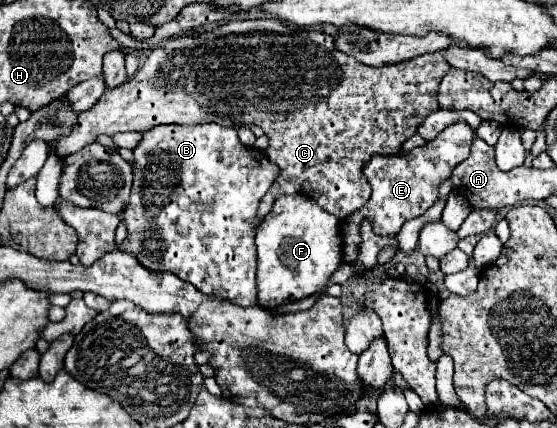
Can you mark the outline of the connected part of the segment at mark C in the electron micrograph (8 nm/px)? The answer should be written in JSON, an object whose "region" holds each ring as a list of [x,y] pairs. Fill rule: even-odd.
{"region":[[[267,18],[267,20],[235,20],[235,22],[227,22],[227,24],[221,24],[221,26],[215,26],[215,28],[199,28],[199,34],[197,36],[187,36],[185,32],[185,38],[187,38],[187,56],[185,60],[179,60],[179,62],[143,62],[143,66],[137,70],[135,76],[131,76],[127,82],[123,82],[121,86],[117,88],[109,88],[105,90],[105,94],[99,98],[99,102],[81,112],[79,114],[79,122],[77,126],[71,130],[69,136],[61,138],[55,142],[55,152],[59,156],[67,156],[67,154],[73,154],[77,150],[81,150],[85,144],[97,140],[97,134],[107,134],[107,136],[113,136],[117,132],[129,132],[129,130],[135,130],[135,132],[145,132],[157,124],[185,124],[185,126],[191,126],[191,124],[205,124],[205,122],[215,122],[219,126],[237,126],[237,124],[257,124],[259,128],[263,128],[263,132],[269,136],[269,148],[267,148],[267,158],[271,162],[275,162],[279,168],[281,168],[281,174],[279,178],[273,182],[273,186],[267,190],[267,194],[263,196],[263,200],[259,202],[259,208],[257,208],[257,214],[255,214],[255,220],[253,220],[253,226],[257,228],[263,218],[271,212],[271,206],[273,202],[283,196],[283,194],[303,194],[303,196],[309,196],[313,198],[323,210],[339,216],[339,220],[345,220],[347,216],[351,216],[355,210],[359,210],[371,196],[371,186],[369,182],[365,180],[363,176],[363,166],[369,162],[369,158],[373,154],[397,154],[401,150],[401,144],[411,138],[417,128],[423,124],[423,120],[439,110],[439,104],[437,104],[437,92],[439,92],[439,82],[441,78],[449,72],[449,62],[441,56],[441,50],[439,52],[431,52],[431,54],[425,54],[425,56],[417,56],[413,60],[403,60],[401,64],[387,64],[387,66],[381,66],[381,68],[373,68],[373,66],[367,66],[367,64],[361,64],[359,60],[353,60],[353,56],[345,56],[341,50],[337,50],[335,46],[335,40],[325,34],[325,32],[319,32],[319,30],[303,30],[303,28],[293,28],[293,26],[287,26],[279,20],[273,20],[273,18]],[[287,100],[315,100],[315,102],[309,102],[307,106],[299,108],[299,110],[291,110],[287,112]]]}

